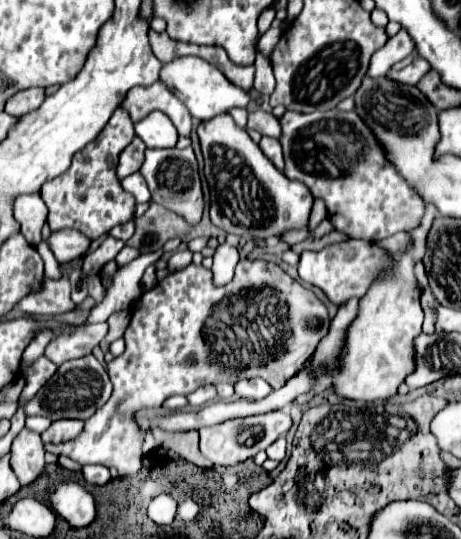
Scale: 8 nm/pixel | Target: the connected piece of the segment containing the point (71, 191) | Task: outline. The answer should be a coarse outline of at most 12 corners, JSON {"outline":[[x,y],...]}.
{"outline":[[118,107],[42,185],[52,231],[98,239],[134,217],[116,179],[132,119]]}

